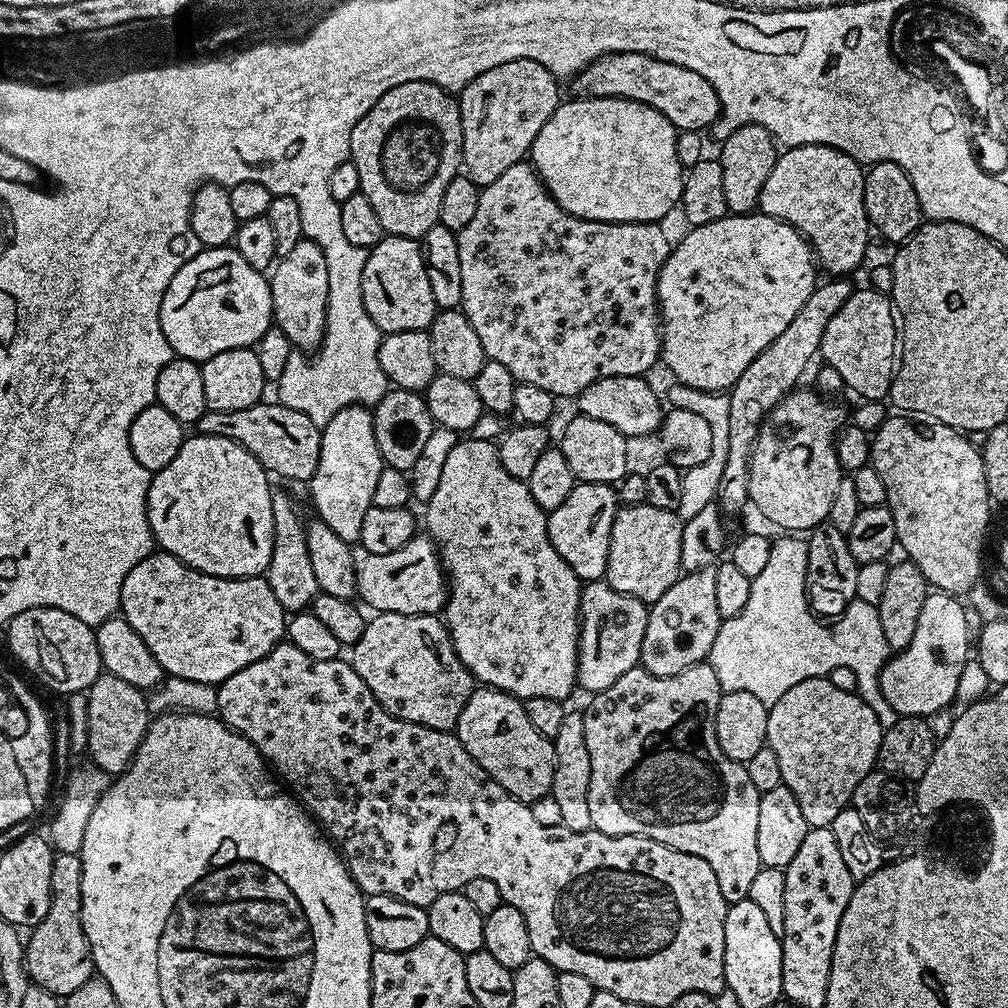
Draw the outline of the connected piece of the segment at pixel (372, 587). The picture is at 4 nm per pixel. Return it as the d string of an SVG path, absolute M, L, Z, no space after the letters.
M427 535L413 536L402 550L394 550L394 554L370 554L370 550L356 546L352 558L356 567L356 596L376 608L372 610L415 616L443 613L448 600L448 581L440 553Z

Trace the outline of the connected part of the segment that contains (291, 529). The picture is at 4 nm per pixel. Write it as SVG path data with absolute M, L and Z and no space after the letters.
M280 490L273 491L272 513L274 514L274 536L266 579L270 590L274 592L274 598L284 607L285 613L303 612L320 592L318 578L314 578L314 570L310 567L310 550L306 550L304 533L306 524L303 519L300 521L295 502Z

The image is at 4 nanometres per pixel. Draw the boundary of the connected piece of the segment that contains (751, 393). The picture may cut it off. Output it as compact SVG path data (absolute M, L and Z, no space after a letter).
M830 278L828 280L826 283L823 281L820 285L817 285L815 291L812 292L810 298L802 306L802 309L798 310L798 314L794 316L793 321L786 326L785 330L782 330L781 334L778 334L777 338L774 338L774 341L766 346L766 349L762 350L761 354L758 354L757 358L754 358L754 361L746 366L746 370L742 372L738 382L729 389L728 401L730 402L730 411L728 419L730 445L727 451L726 465L723 467L722 476L719 478L719 484L714 493L717 507L725 515L734 514L744 506L746 508L749 505L749 456L752 453L753 442L760 432L760 426L767 419L767 415L771 412L773 406L797 387L796 382L803 374L808 362L812 356L815 357L819 353L822 334L825 333L826 325L830 322L830 318L841 309L846 299L853 294L854 286L851 286L849 279Z

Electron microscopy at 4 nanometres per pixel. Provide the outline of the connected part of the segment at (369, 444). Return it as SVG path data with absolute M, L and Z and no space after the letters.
M352 404L338 410L338 414L320 428L318 466L310 481L312 504L318 519L326 522L347 544L355 545L359 541L362 518L366 518L366 510L373 508L374 486L385 466L374 438L372 413L367 407Z

